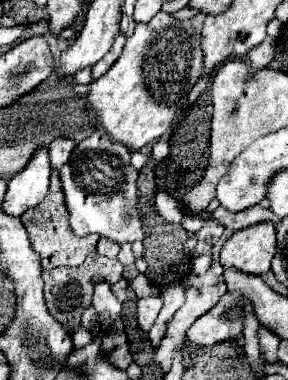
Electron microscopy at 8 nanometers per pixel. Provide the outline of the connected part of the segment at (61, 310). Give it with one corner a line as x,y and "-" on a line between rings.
90,252
88,258
84,260
82,266
70,268
70,266
58,266
52,270
44,270
44,300
48,306
48,312
66,328
68,334
74,334
76,328
80,328
82,312
92,306
92,296
94,296
94,284
96,280
104,280
108,284
116,284
122,280
122,270
124,266
116,258
104,258
98,256
96,252

